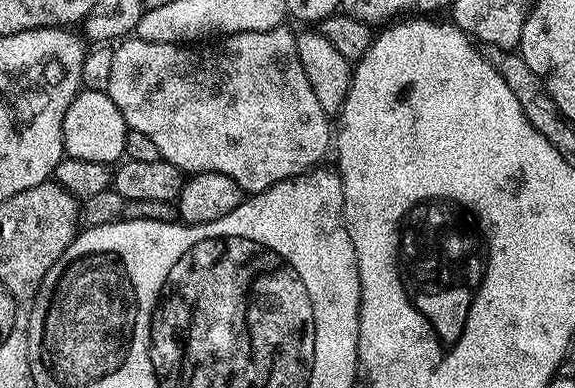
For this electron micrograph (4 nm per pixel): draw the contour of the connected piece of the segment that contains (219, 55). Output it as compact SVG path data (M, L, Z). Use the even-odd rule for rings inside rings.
M278 27L267 31L247 31L246 33L230 33L217 45L214 53L201 57L196 61L189 57L188 48L185 45L172 45L171 43L151 43L150 41L139 41L136 39L125 39L113 50L111 59L111 79L109 80L108 95L119 107L126 126L129 129L139 131L147 135L155 147L159 147L161 160L170 161L175 167L179 167L186 175L195 173L222 173L235 183L246 194L261 193L269 186L297 177L301 173L308 173L310 169L320 166L325 157L325 152L331 149L331 129L329 133L330 114L319 107L319 99L315 99L315 91L311 91L311 83L307 83L307 71L299 63L299 51L297 50L297 39L294 30Z

